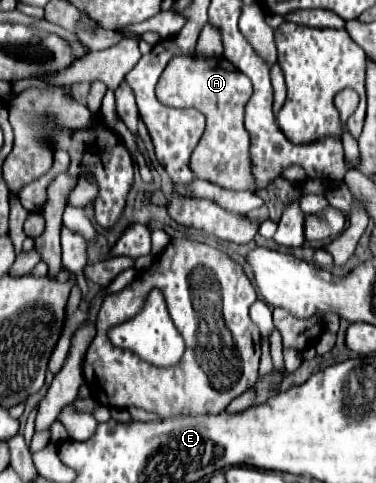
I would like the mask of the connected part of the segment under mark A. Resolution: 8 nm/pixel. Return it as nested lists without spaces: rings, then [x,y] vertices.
[[[173,57],[157,83],[157,97],[163,105],[193,107],[207,117],[207,127],[191,153],[191,169],[197,179],[231,191],[253,191],[253,173],[249,173],[249,133],[243,123],[243,111],[252,96],[250,79],[233,69],[223,57]]]

